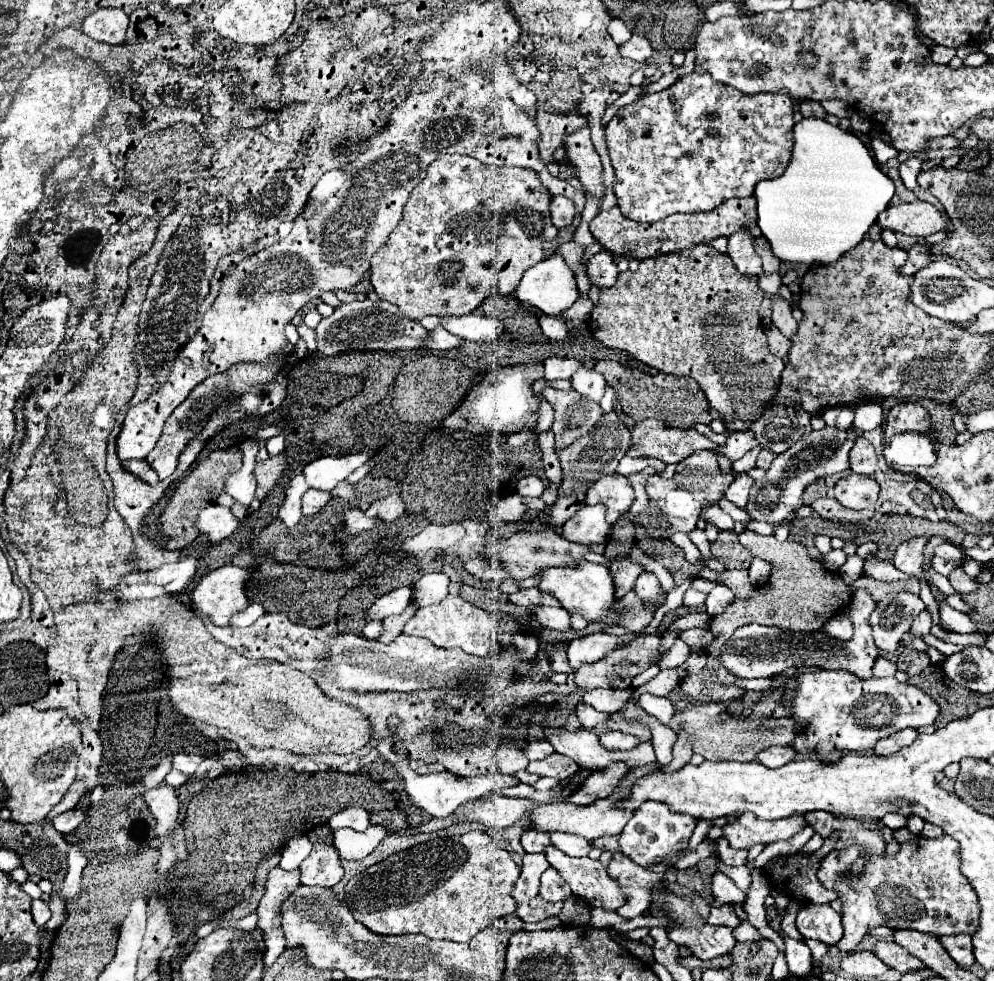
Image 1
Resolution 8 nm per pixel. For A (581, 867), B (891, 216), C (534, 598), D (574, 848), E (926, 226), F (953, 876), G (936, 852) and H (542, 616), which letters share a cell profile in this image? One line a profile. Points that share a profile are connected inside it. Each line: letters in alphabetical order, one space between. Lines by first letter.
A
B E
C
D
F G
H

